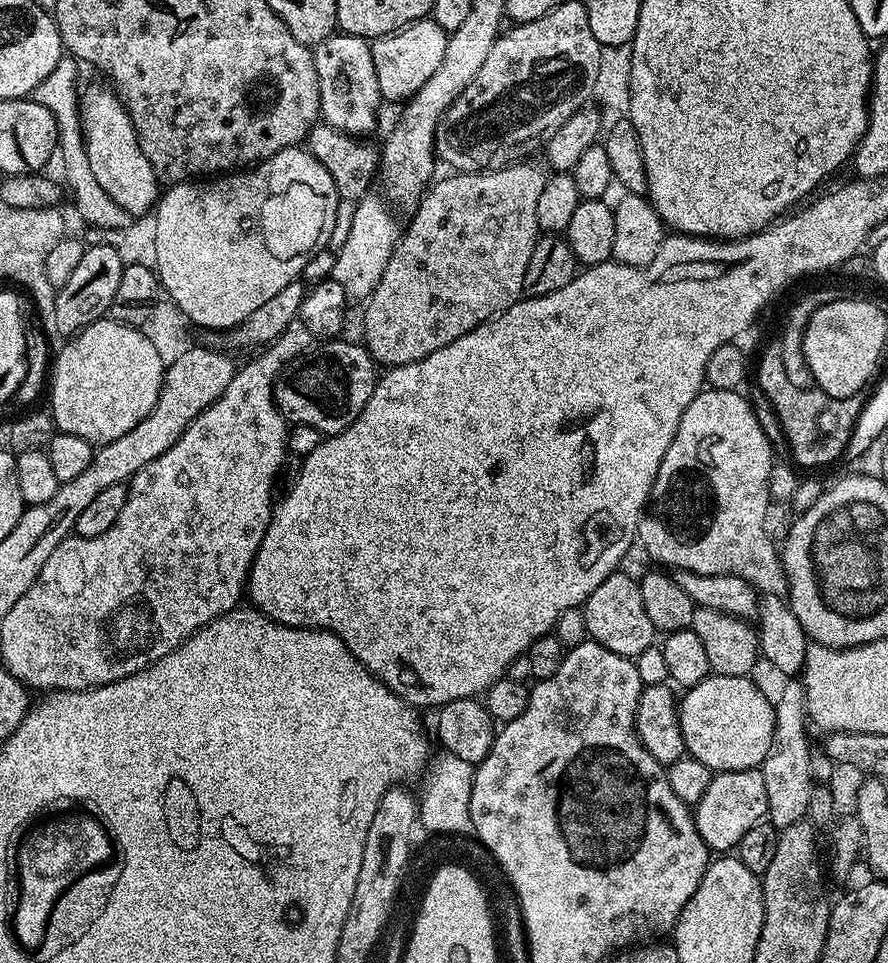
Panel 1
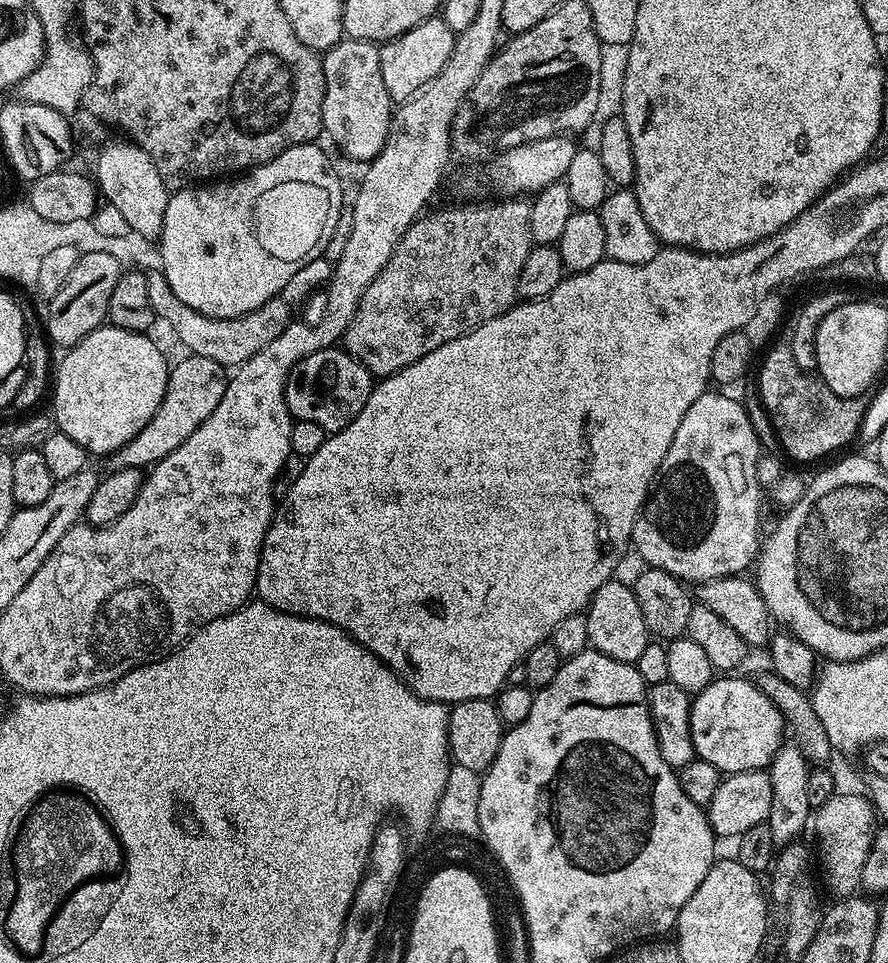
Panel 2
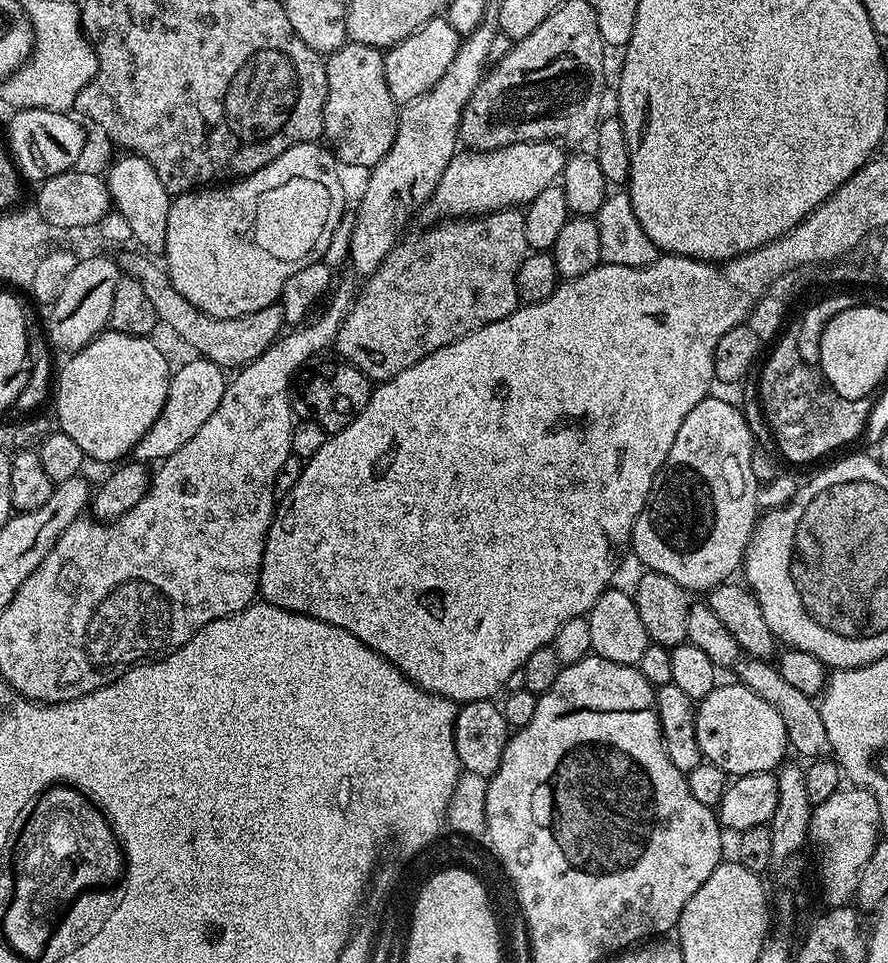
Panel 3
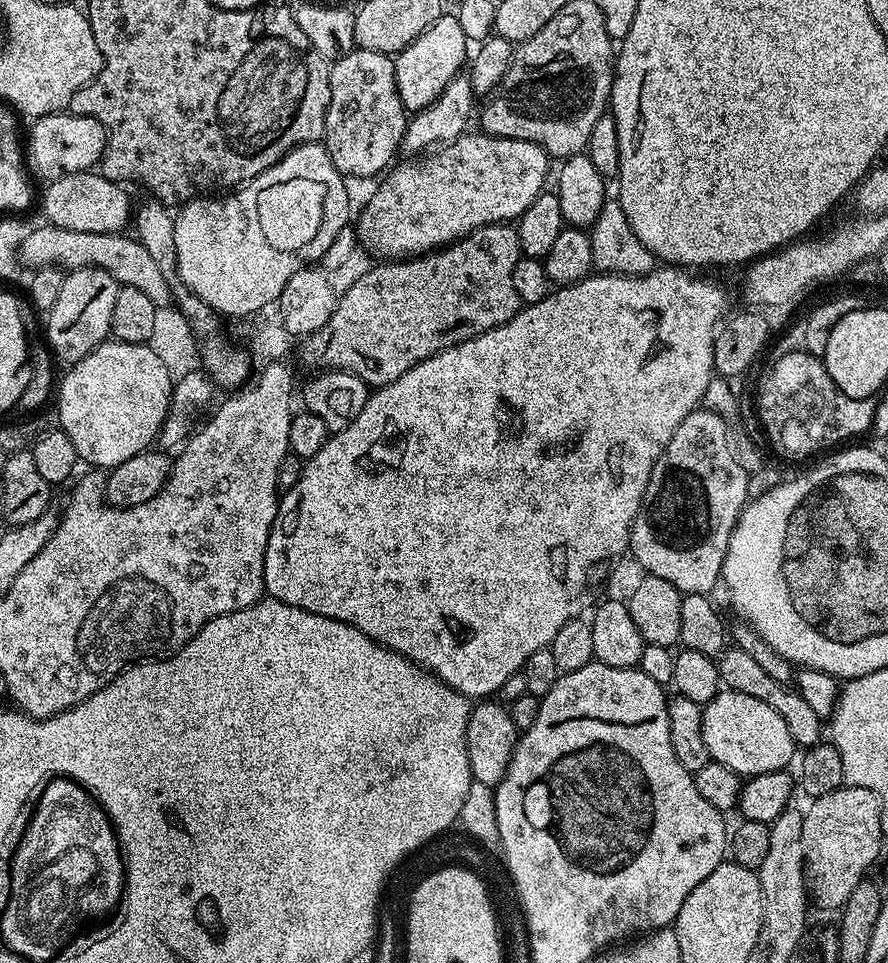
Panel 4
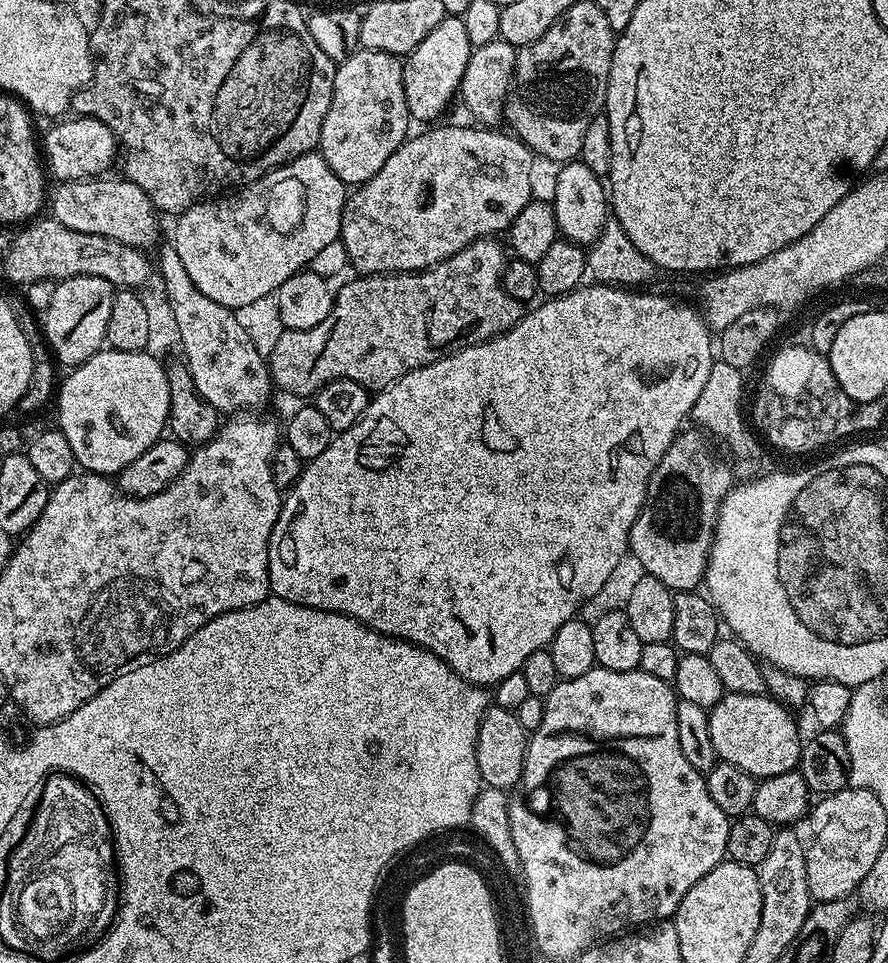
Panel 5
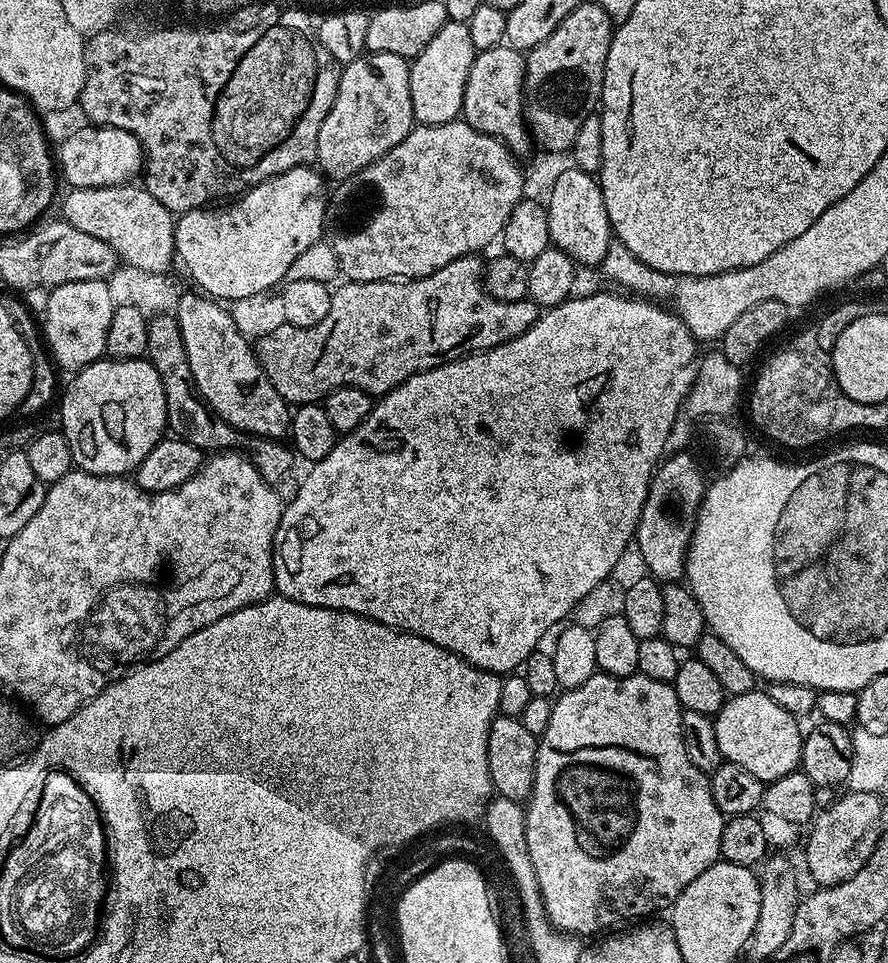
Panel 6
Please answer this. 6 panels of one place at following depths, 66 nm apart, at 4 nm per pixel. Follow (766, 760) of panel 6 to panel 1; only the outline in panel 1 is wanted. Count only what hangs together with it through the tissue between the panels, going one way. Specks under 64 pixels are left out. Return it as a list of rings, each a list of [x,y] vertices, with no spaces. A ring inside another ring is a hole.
[[[709,674],[683,695],[679,701],[680,725],[687,755],[706,762],[713,773],[737,772],[763,764],[776,729],[776,710],[752,678]]]

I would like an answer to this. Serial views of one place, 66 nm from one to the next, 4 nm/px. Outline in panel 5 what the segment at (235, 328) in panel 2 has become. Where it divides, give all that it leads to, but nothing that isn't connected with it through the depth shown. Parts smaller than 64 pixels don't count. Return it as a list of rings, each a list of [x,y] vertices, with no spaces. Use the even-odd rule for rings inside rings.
[[[53,218],[39,220],[19,229],[21,232],[13,238],[4,256],[4,272],[14,283],[27,286],[39,280],[59,282],[71,276],[93,276],[108,280],[120,290],[140,290],[153,279],[153,261],[151,264],[144,257],[145,253],[134,245],[124,245],[114,238],[98,234],[70,230]]]

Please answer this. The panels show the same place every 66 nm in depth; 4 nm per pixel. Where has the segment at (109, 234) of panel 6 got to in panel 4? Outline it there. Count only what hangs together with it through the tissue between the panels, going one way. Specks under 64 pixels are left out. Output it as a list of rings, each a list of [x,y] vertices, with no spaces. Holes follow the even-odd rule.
[[[67,172],[51,181],[47,188],[42,206],[45,221],[60,229],[76,230],[78,233],[120,232],[132,218],[132,205],[127,192],[117,181],[106,179],[99,172]]]

